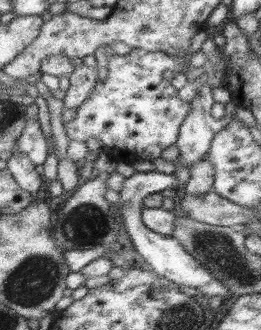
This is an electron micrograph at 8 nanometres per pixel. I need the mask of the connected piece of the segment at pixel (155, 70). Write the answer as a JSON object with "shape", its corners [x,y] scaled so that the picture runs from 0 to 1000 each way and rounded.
{"shape":[[[494,145],[479,167],[421,161],[410,176],[406,212],[364,242],[349,282],[326,297],[318,315],[287,336],[287,355],[249,370],[245,391],[264,421],[330,427],[337,415],[368,415],[387,427],[391,448],[471,482],[487,497],[513,488],[575,488],[609,476],[617,458],[648,445],[682,412],[682,391],[732,330],[728,312],[678,297],[678,270],[655,261],[648,242],[625,239],[617,221],[632,209],[693,215],[705,203],[697,173],[648,173],[636,161],[567,158],[552,148]]]}

